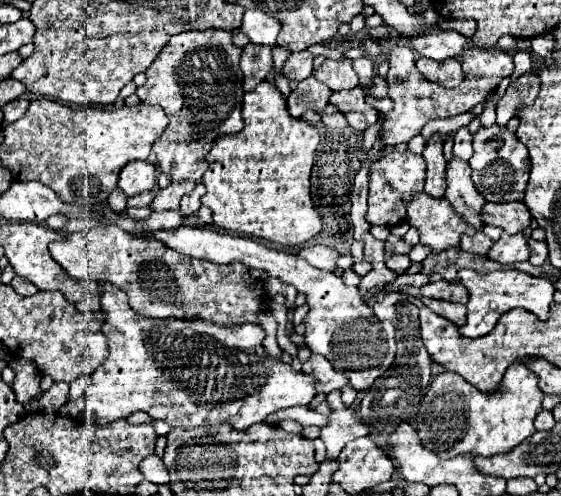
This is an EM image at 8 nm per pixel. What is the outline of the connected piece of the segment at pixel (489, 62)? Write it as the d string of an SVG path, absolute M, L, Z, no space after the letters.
M388 43L388 59L390 59L390 71L388 71L388 97L392 101L396 101L396 109L392 109L386 119L384 119L384 127L382 127L382 139L386 145L398 145L398 143L408 143L412 137L420 135L422 127L432 121L432 119L446 119L446 117L454 117L466 111L472 111L474 105L482 103L488 95L492 95L496 91L496 87L500 85L500 81L504 77L510 77L514 71L514 61L510 51L492 47L492 49L480 49L480 47L468 47L462 51L462 69L466 73L464 81L454 87L454 89L446 89L442 85L430 83L426 81L418 69L416 69L416 59L414 59L414 51L398 45L398 43Z

